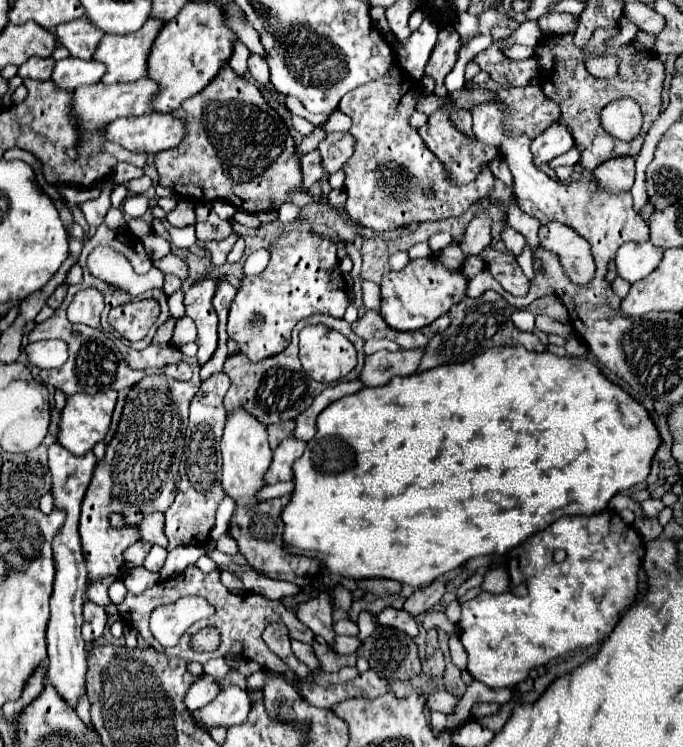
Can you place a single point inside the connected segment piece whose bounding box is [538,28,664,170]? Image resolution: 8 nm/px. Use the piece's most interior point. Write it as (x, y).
(563, 76)

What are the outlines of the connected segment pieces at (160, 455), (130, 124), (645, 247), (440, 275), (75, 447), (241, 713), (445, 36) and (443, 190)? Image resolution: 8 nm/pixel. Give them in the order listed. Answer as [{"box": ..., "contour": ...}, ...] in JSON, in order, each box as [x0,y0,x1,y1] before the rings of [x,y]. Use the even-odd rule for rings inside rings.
[{"box":[78,362,200,584],"contour":[[[198,362],[188,364],[194,370],[194,376],[188,382],[176,382],[170,376],[148,376],[128,392],[118,432],[106,446],[106,456],[98,462],[82,502],[78,532],[88,584],[98,578],[118,576],[126,566],[126,548],[140,540],[140,522],[144,514],[152,514],[156,510],[166,512],[172,498],[176,498],[176,486],[180,482],[178,466],[188,426],[188,406],[200,388],[200,366]],[[178,408],[186,408],[186,412],[178,412]],[[112,512],[122,512],[130,526],[112,530],[108,526],[108,516]]]},{"box":[106,112,186,154],"contour":[[[152,112],[134,118],[116,118],[108,130],[106,138],[118,142],[132,152],[158,154],[162,150],[174,148],[182,142],[186,134],[186,122],[174,118],[170,112]]]},{"box":[616,240,664,282],"contour":[[[650,240],[646,242],[626,242],[616,252],[616,268],[620,278],[628,282],[638,282],[646,278],[652,270],[662,262],[664,250],[654,246]]]},{"box":[380,258,466,332],"contour":[[[422,258],[410,262],[398,272],[390,272],[382,278],[382,304],[380,316],[384,322],[400,332],[420,330],[432,324],[438,316],[446,314],[452,304],[460,302],[466,296],[466,278],[462,272],[450,272],[434,258]]]},{"box":[58,390,118,456],"contour":[[[102,390],[100,394],[74,394],[72,398],[68,398],[60,418],[58,442],[64,444],[64,448],[68,448],[76,456],[84,456],[88,450],[92,450],[98,442],[106,438],[110,430],[116,398],[118,398],[116,390]]]},{"box":[196,686,250,730],"contour":[[[226,686],[218,694],[216,700],[206,704],[204,708],[196,710],[196,718],[204,724],[204,730],[210,726],[234,726],[234,724],[244,724],[248,718],[250,710],[250,700],[244,688],[240,686]]]},{"box":[424,26,460,98],"contour":[[[446,26],[444,30],[440,30],[438,42],[424,68],[424,72],[434,78],[436,88],[434,88],[433,94],[439,98],[445,98],[446,92],[448,92],[444,86],[444,78],[454,68],[454,64],[458,60],[458,50],[460,50],[460,34],[452,26]]]},{"box":[338,66,494,236],"contour":[[[394,66],[382,78],[350,90],[338,104],[338,110],[352,118],[350,134],[356,138],[354,154],[342,168],[346,172],[346,212],[352,220],[370,228],[378,236],[396,230],[396,226],[460,216],[470,208],[470,204],[486,198],[494,184],[494,176],[488,166],[482,166],[480,174],[462,188],[446,184],[442,164],[426,148],[418,130],[408,124],[420,96],[420,86],[414,80],[408,80],[402,70]],[[428,190],[432,196],[424,194]]]}]

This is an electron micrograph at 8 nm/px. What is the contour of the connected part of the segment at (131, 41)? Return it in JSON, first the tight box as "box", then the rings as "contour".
{"box":[94,18,164,82],"contour":[[[150,18],[136,34],[106,34],[94,60],[108,66],[102,82],[134,82],[148,74],[148,56],[164,22]]]}

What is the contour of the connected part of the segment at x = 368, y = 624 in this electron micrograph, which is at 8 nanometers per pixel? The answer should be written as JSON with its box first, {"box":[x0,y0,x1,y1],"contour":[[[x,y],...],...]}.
{"box":[357,611,377,643],"contour":[[[368,611],[360,613],[357,624],[359,627],[358,638],[362,643],[376,629],[376,622],[377,616],[375,614]]]}

